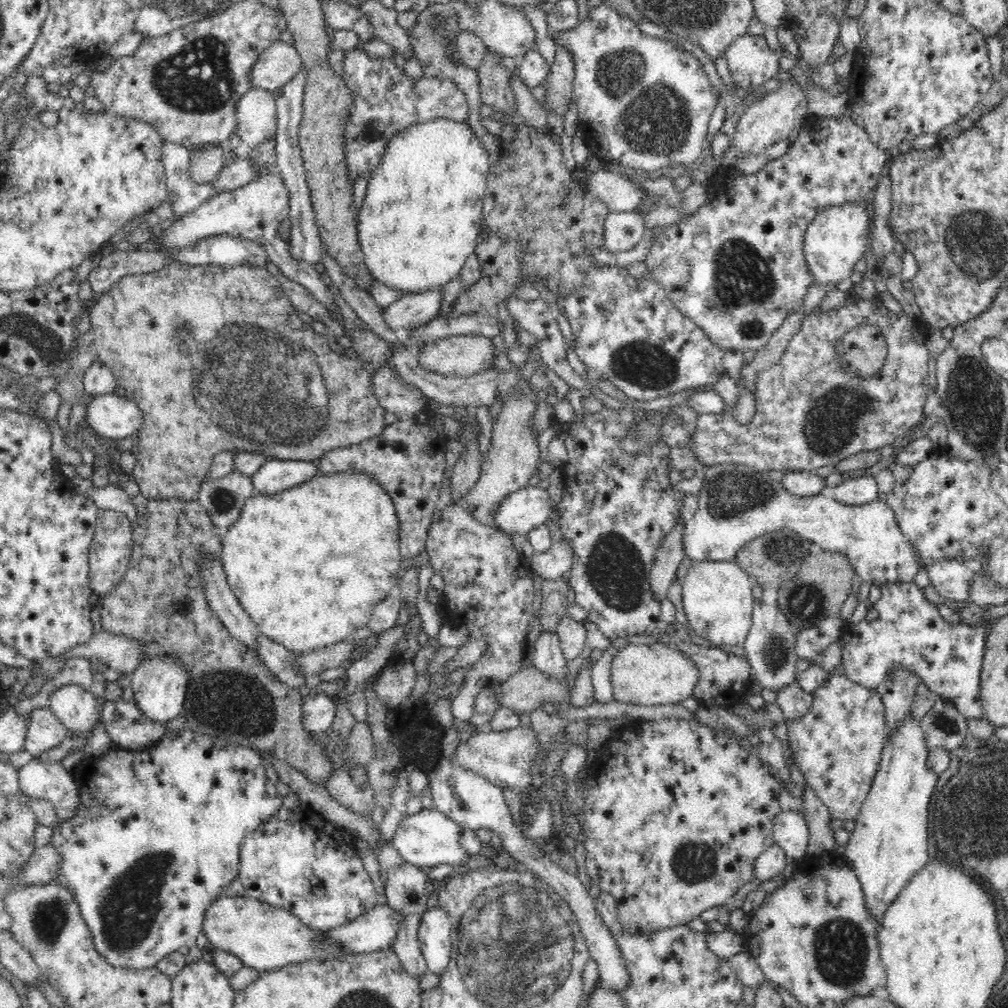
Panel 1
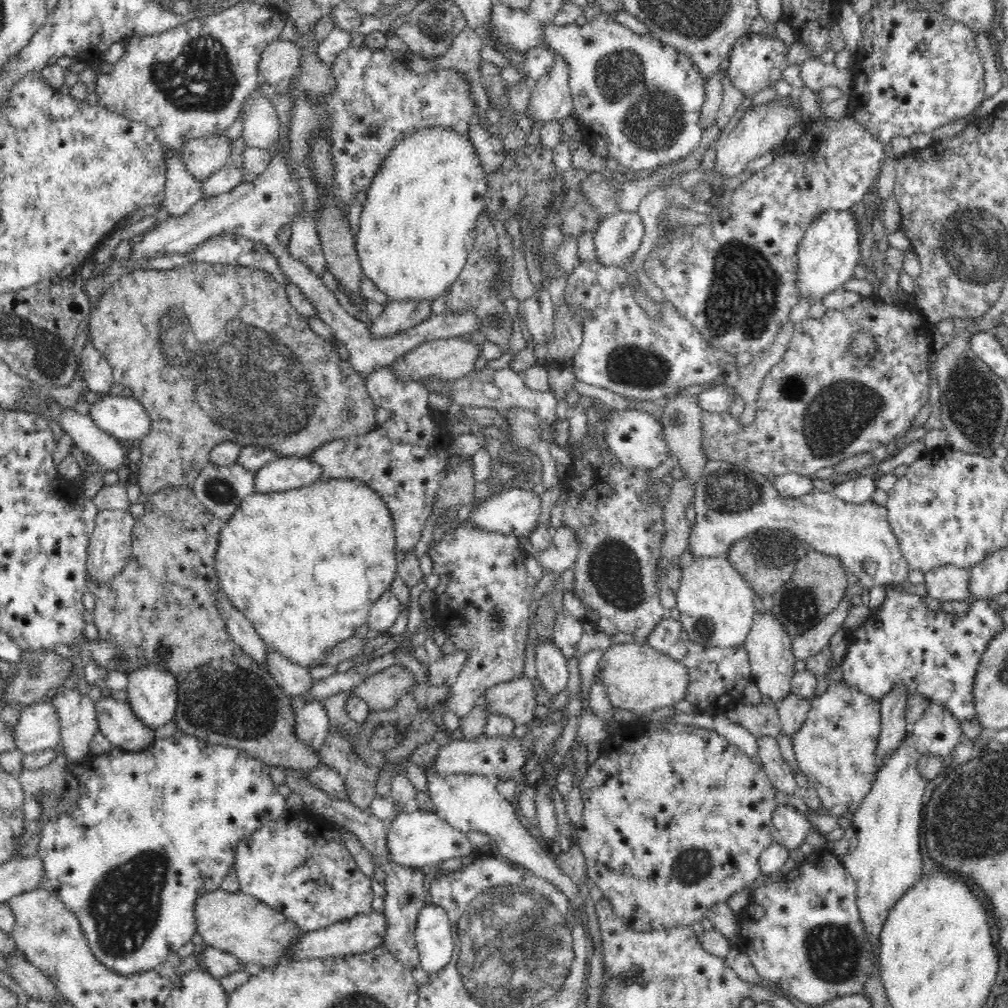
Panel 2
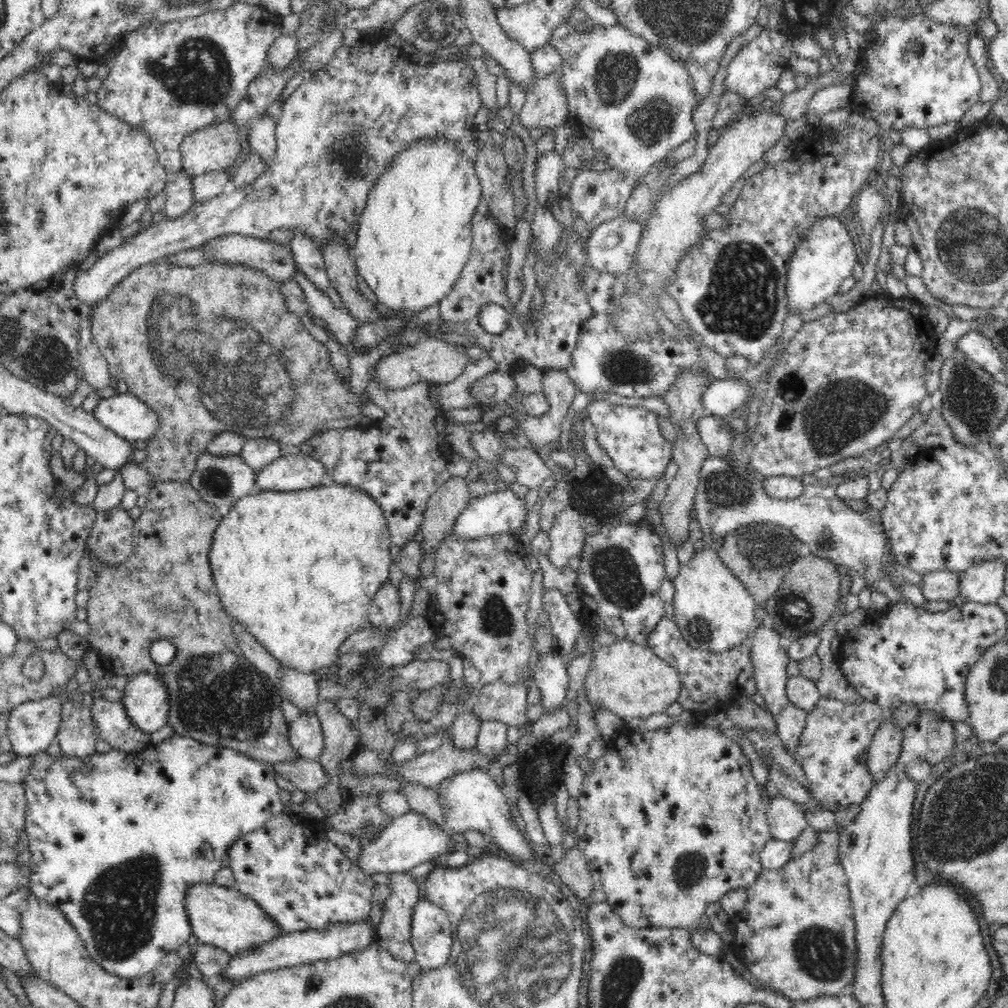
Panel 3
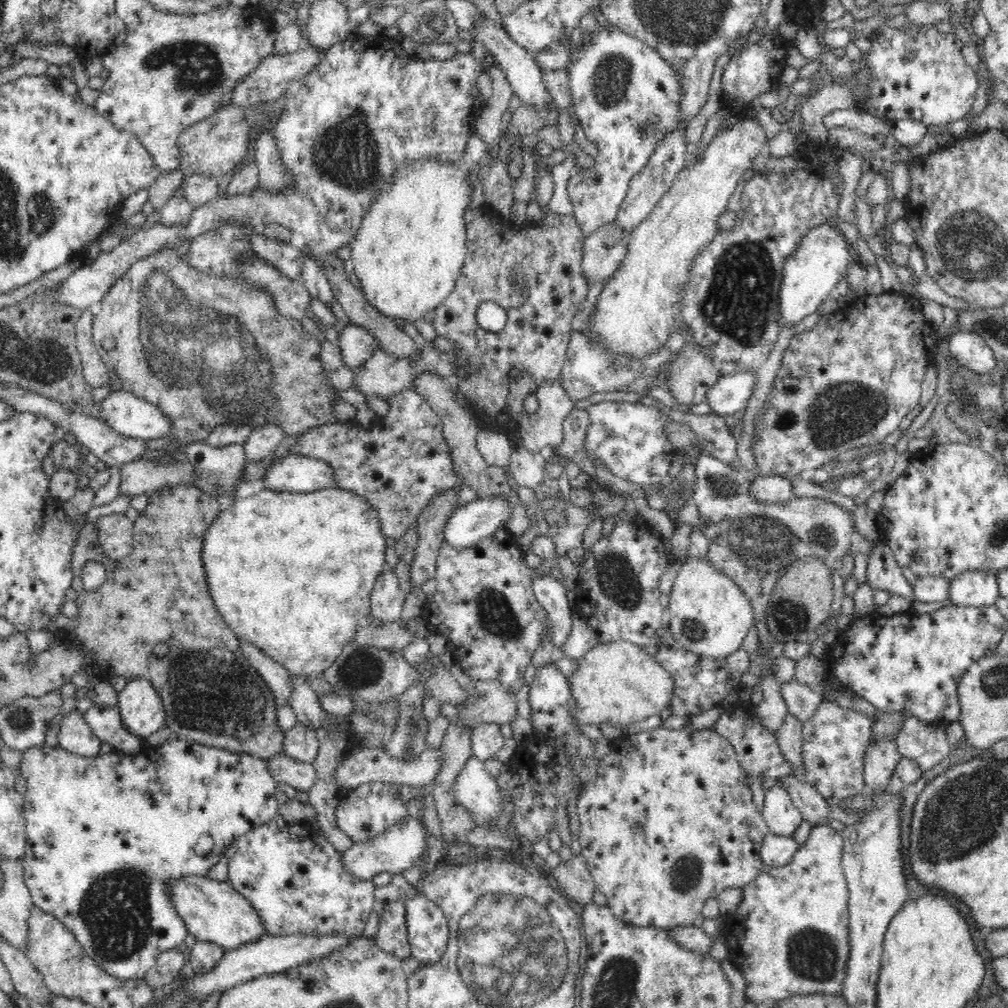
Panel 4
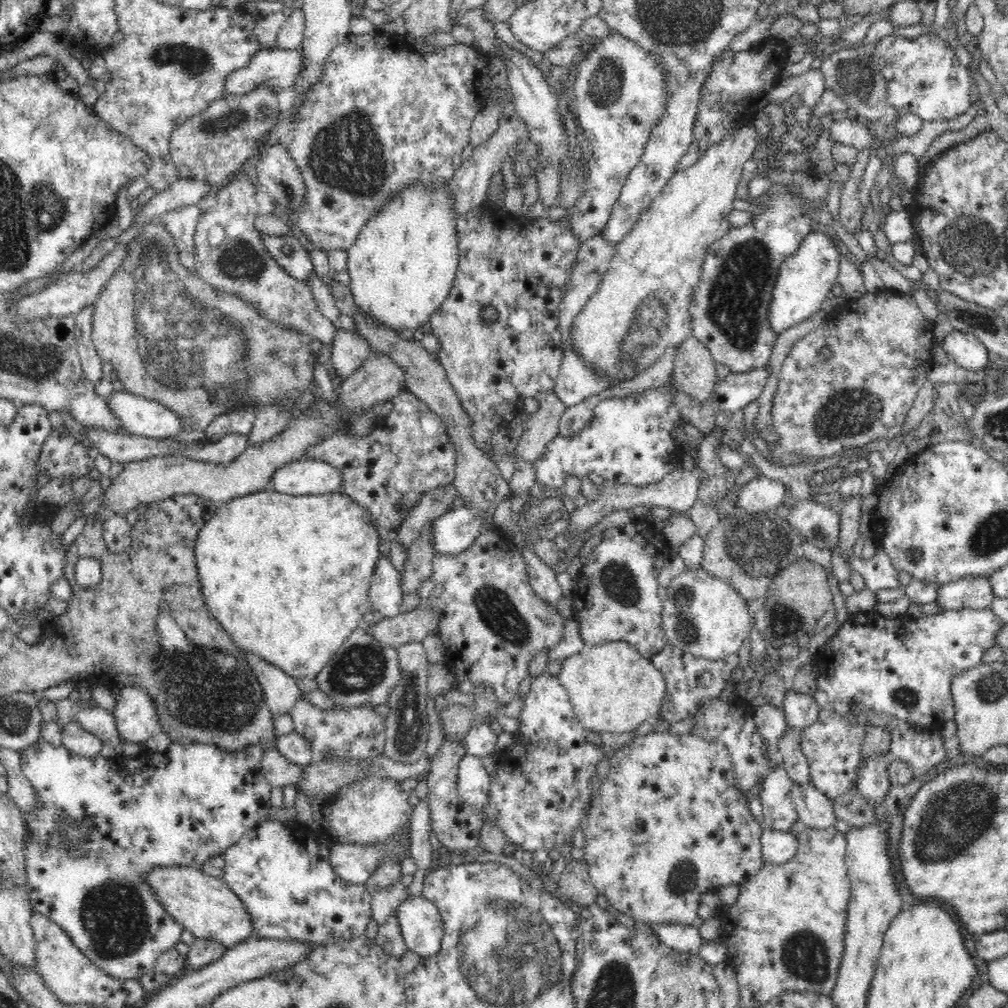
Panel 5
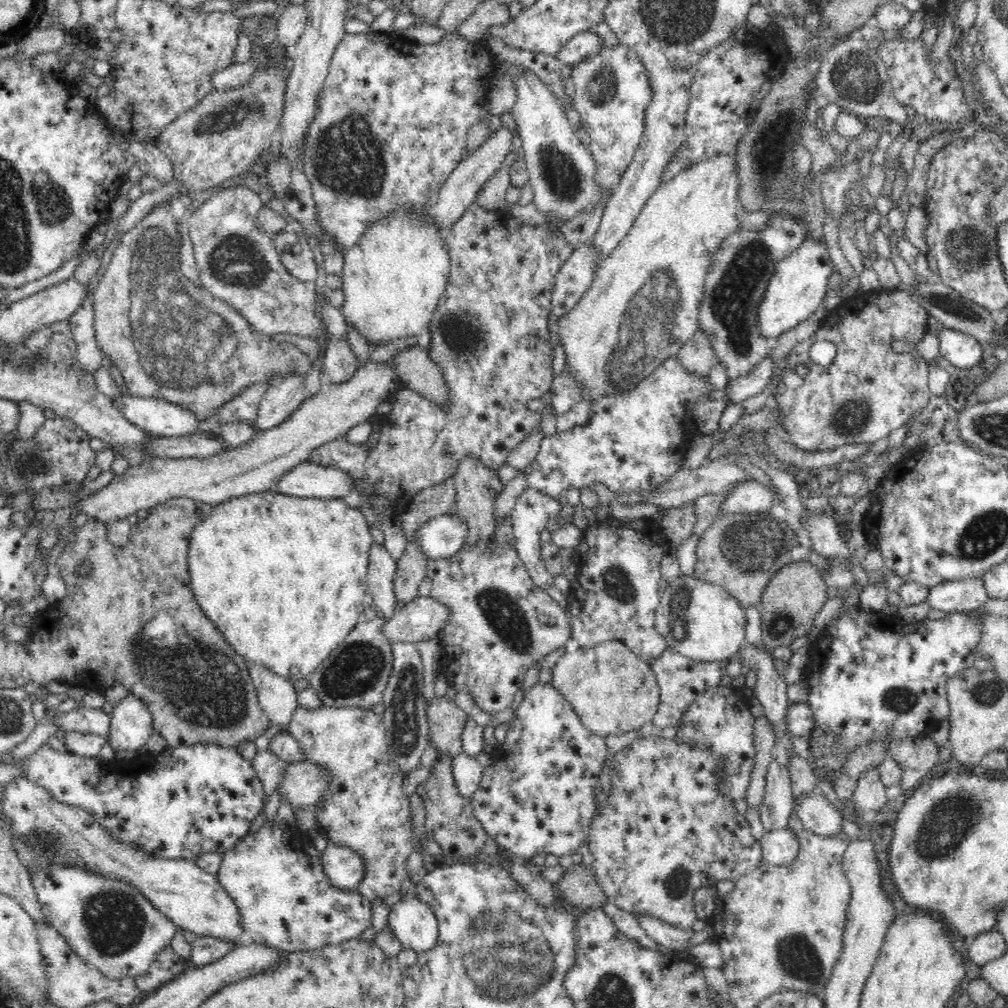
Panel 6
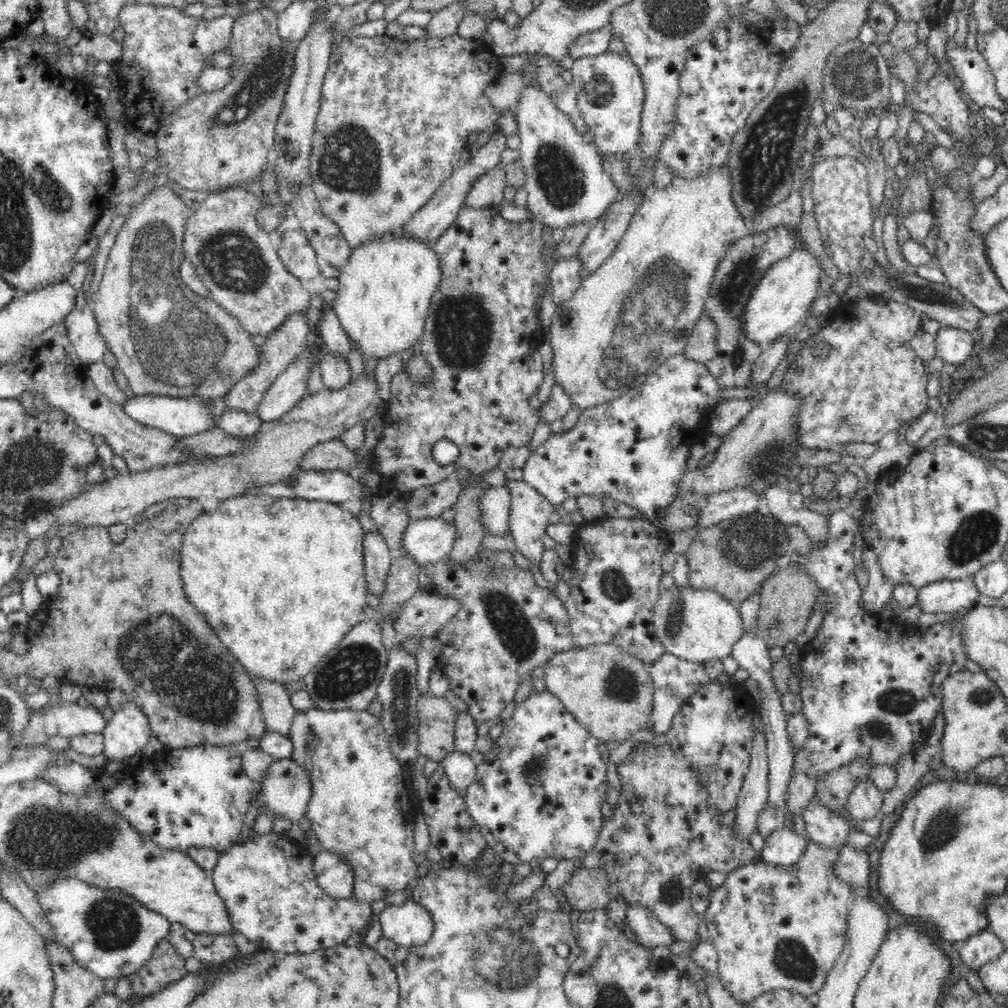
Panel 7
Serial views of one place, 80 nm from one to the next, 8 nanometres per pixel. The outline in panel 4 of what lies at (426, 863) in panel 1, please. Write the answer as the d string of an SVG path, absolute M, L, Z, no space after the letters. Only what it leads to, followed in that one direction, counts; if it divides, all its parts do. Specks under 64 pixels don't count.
M407 817L394 824L384 834L380 834L367 841L354 843L342 855L345 871L360 880L371 880L373 876L382 872L400 873L414 866L427 848L426 839L429 837L425 826L414 817Z

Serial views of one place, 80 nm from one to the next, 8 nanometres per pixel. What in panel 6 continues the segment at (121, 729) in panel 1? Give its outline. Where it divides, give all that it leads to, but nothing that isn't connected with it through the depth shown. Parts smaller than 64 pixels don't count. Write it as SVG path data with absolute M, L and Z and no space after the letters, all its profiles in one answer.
M82 706L72 709L72 711L66 712L66 714L56 715L52 724L62 728L65 733L86 732L98 734L106 738L111 722L111 715L106 714L102 708L94 709Z

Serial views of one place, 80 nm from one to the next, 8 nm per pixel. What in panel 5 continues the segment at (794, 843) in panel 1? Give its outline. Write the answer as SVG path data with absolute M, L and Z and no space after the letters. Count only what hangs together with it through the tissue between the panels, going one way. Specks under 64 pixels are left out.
M776 752L772 757L775 765L763 778L763 790L759 794L763 806L762 827L775 831L790 831L798 820L791 793L794 784L784 768L783 756Z

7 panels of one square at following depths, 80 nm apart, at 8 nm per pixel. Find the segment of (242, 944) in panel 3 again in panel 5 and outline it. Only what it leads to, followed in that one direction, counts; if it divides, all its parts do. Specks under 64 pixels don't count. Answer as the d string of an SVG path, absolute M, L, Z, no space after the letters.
M176 865L154 867L145 876L145 881L166 913L196 939L212 940L232 949L254 936L246 907L221 878L206 874L202 869Z

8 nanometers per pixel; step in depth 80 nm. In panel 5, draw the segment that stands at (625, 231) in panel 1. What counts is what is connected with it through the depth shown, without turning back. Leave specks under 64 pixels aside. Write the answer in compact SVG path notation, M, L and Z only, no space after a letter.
M599 233L595 238L586 240L582 243L577 254L577 262L573 264L572 270L569 276L569 281L565 286L559 309L557 312L558 325L560 331L560 347L562 353L571 347L572 338L570 338L570 330L573 322L573 318L580 314L582 307L586 304L591 294L597 289L598 283L602 280L602 275L608 270L610 259L614 254L616 245L610 245L604 234Z

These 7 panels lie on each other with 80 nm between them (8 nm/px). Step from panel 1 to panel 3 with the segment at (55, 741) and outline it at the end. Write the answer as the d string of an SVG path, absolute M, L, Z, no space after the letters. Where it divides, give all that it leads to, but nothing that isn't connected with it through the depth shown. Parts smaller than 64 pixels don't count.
M64 690L59 694L48 695L38 700L27 700L15 706L8 716L8 736L12 744L12 751L18 756L31 756L46 751L50 743L57 738L61 724L62 698L67 698Z

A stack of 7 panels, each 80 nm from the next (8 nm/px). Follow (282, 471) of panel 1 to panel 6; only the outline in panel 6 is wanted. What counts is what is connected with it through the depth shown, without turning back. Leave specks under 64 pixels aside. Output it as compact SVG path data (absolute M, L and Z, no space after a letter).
M304 462L284 474L277 492L299 498L342 498L355 488L353 479L338 468Z

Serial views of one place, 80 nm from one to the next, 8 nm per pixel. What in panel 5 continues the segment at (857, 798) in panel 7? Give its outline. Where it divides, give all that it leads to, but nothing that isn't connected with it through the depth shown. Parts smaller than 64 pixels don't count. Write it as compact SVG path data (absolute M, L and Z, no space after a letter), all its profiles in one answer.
M890 751L884 756L870 758L864 762L864 766L858 768L857 792L858 796L864 798L866 803L881 804L892 786L889 781L889 762L892 761Z

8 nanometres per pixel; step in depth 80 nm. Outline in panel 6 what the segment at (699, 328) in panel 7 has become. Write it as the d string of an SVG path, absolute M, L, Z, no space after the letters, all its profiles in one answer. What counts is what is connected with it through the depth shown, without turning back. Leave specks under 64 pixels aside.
M698 329L694 336L682 346L677 357L680 365L684 365L690 373L696 373L706 379L709 378L710 368L717 364L714 349L710 344L710 337L702 329Z

